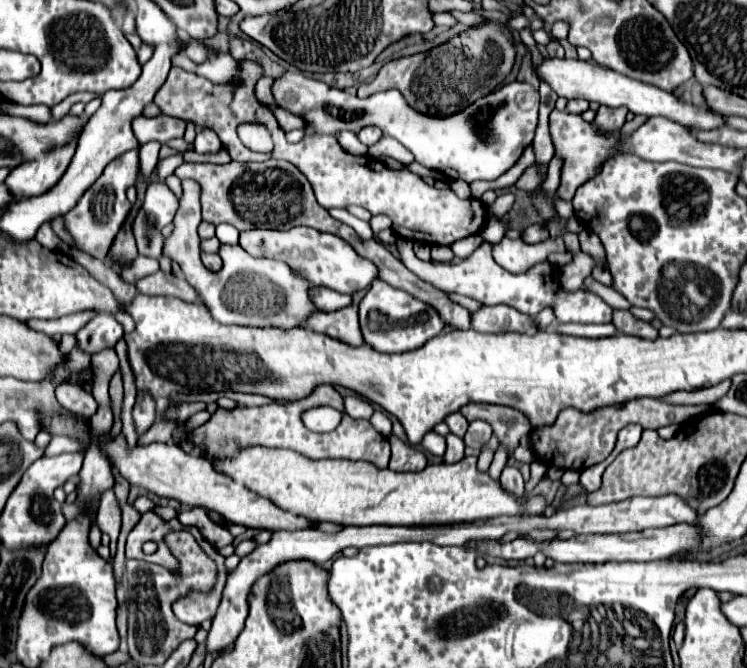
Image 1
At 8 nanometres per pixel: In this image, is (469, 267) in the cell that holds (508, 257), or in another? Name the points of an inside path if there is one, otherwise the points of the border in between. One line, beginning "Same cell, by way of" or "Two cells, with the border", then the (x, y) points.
Two cells, with the border (493, 245), (494, 260), (502, 268), (513, 273), (525, 272), (533, 265), (547, 261)

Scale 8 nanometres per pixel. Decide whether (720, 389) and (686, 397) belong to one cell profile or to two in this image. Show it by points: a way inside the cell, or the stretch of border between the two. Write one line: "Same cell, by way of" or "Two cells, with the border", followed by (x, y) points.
Same cell, by way of (703, 395)

